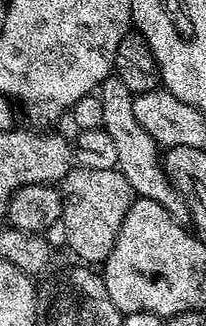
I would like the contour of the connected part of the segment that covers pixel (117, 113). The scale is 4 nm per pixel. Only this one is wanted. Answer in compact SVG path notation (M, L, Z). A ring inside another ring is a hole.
M111 76L102 81L100 97L104 110L102 129L108 132L108 136L112 136L112 141L116 144L118 169L122 171L124 180L128 180L137 197L156 200L156 204L163 206L177 222L189 223L190 209L182 199L182 193L170 183L170 177L166 175L158 142L152 140L152 136L148 136L148 132L140 128L140 120L136 120L135 95L131 94L122 80Z

